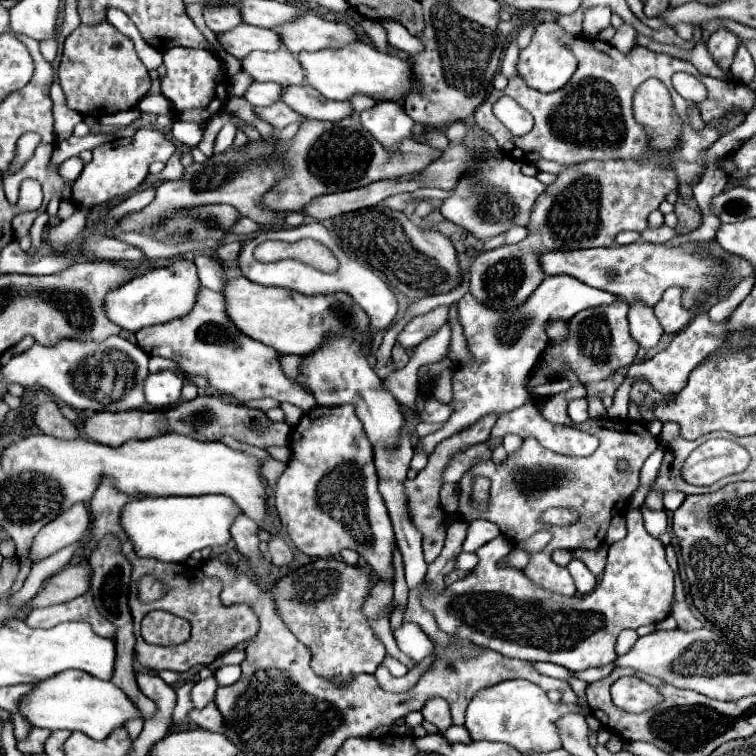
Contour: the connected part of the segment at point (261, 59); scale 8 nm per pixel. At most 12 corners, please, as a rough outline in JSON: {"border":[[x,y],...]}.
{"border":[[286,49],[252,51],[242,71],[282,87],[306,83],[298,59]]}

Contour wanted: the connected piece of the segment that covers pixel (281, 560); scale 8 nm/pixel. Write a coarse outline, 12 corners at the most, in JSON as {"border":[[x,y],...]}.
{"border":[[272,535],[268,551],[272,563],[286,567],[292,551],[280,535]]}

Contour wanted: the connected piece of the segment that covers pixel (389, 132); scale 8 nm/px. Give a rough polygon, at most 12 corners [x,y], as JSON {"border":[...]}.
{"border":[[396,101],[358,113],[384,147],[412,137],[414,121]]}

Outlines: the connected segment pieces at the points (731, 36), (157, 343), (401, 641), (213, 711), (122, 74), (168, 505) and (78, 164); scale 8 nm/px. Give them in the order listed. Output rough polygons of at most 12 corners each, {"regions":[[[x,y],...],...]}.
{"regions":[[[720,27],[706,47],[718,67],[728,71],[740,39]],[[200,287],[188,315],[140,329],[176,361],[238,401],[316,407],[280,353],[240,335],[222,293]],[[414,623],[394,633],[400,651],[416,665],[434,653],[428,635]],[[214,703],[188,713],[194,725],[224,733],[220,711]],[[108,21],[64,41],[68,107],[128,111],[150,89],[132,41]],[[224,495],[142,497],[120,525],[142,559],[222,547],[240,511]],[[70,157],[60,165],[58,173],[64,179],[62,199],[72,201],[70,191],[84,163]]]}

